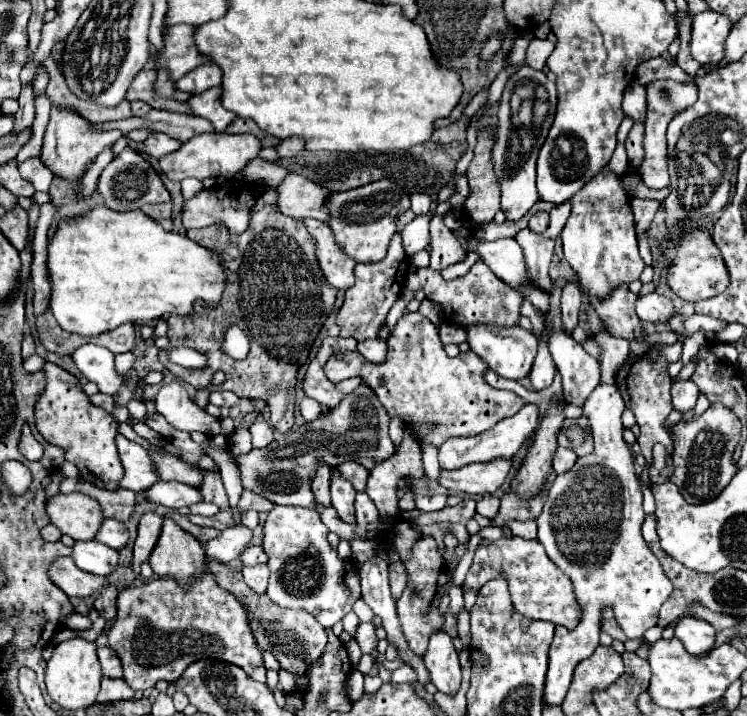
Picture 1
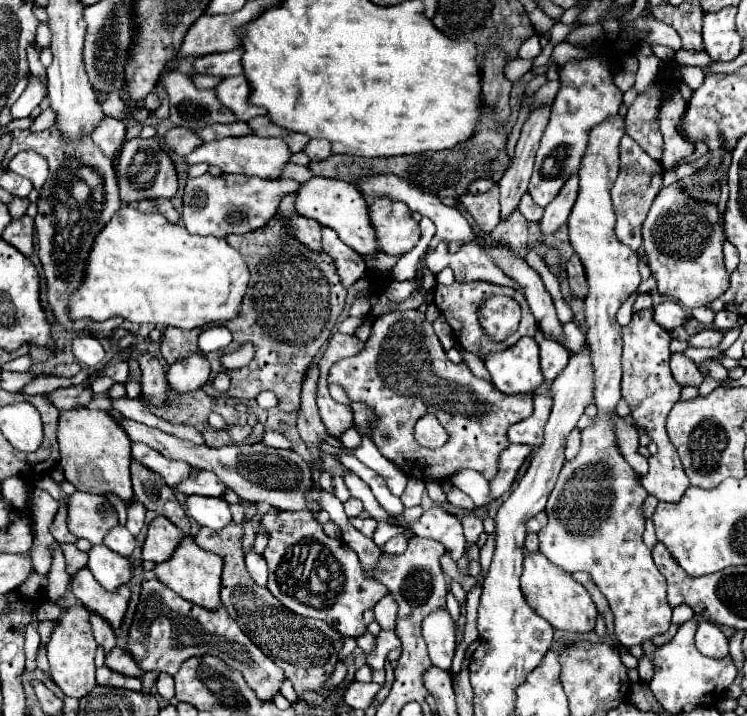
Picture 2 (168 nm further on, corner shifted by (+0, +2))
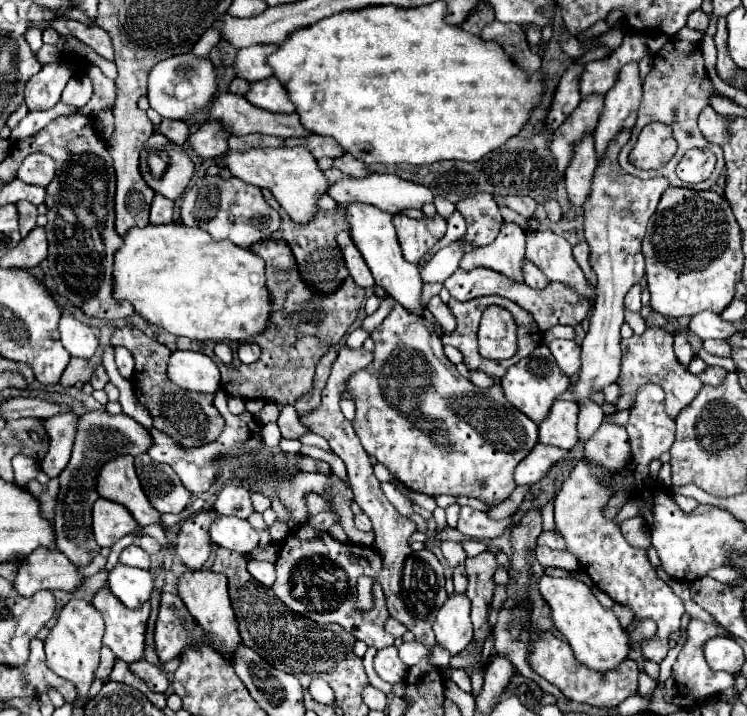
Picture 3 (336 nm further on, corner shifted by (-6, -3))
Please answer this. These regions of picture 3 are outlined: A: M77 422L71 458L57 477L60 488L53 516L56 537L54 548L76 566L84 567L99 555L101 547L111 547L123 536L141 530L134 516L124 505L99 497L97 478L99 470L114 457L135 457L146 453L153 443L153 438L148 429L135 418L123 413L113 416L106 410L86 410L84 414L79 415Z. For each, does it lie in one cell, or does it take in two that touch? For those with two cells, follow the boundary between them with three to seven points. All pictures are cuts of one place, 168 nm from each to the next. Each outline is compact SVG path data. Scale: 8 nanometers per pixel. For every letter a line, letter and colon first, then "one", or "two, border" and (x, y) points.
A: two, border (99, 497), (91, 507), (91, 528), (95, 541), (101, 546)

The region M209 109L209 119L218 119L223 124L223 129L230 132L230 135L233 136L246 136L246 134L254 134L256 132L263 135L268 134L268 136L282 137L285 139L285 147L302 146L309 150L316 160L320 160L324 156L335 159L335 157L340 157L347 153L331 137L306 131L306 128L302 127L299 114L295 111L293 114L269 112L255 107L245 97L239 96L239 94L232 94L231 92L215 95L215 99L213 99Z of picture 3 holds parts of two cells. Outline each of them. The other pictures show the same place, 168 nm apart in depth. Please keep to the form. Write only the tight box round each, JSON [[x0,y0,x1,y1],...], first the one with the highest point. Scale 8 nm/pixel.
[[209,92,313,139],[285,133,347,160]]

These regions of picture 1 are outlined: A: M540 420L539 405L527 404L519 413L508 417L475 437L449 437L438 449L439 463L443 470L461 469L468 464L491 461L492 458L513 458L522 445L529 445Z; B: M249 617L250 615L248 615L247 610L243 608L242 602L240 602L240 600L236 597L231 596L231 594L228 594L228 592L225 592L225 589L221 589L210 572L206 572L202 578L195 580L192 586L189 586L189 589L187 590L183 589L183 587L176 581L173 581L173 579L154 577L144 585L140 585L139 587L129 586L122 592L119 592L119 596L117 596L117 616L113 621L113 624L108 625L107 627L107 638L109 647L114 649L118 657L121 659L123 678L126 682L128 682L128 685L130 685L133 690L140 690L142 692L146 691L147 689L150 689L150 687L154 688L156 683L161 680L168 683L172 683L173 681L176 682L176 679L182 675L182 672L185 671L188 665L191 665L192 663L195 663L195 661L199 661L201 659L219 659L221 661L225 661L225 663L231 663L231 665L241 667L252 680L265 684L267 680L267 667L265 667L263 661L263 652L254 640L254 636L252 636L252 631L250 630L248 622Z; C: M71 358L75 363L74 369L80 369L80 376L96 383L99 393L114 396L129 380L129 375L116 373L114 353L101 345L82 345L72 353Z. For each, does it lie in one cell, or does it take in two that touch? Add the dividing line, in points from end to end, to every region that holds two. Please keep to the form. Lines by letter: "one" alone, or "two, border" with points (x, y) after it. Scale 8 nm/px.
A: one
B: one
C: one

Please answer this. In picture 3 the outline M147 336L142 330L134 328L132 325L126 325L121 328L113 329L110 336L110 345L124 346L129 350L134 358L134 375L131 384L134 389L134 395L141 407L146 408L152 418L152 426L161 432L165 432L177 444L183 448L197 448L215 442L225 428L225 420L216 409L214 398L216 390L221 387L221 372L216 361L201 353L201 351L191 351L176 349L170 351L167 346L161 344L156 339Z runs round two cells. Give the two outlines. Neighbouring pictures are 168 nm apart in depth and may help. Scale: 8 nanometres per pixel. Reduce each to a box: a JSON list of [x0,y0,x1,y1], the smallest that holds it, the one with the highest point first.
[[110,325,225,448],[166,350,221,394]]

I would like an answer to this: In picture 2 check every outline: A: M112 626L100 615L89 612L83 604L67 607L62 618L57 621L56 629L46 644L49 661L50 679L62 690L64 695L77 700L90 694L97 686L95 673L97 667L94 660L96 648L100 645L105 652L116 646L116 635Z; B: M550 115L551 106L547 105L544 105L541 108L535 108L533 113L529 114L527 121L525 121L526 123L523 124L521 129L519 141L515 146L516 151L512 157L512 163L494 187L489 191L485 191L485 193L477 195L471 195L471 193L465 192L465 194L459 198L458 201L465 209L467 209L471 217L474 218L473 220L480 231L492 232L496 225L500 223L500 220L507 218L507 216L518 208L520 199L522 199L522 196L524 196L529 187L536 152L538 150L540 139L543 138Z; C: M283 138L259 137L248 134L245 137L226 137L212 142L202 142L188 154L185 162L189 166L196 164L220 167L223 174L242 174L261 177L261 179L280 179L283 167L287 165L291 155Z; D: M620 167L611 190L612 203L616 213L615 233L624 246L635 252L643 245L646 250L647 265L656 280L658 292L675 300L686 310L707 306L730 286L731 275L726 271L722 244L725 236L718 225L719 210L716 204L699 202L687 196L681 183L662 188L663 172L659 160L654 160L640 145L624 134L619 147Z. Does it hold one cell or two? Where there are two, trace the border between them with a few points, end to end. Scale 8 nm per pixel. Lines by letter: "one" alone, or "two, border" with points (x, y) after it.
A: two, border (92, 613), (88, 620), (93, 637), (99, 644)
B: two, border (498, 183), (499, 201), (501, 219)
C: one
D: two, border (661, 187), (654, 197), (641, 225), (640, 237), (643, 244)

